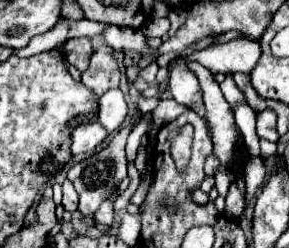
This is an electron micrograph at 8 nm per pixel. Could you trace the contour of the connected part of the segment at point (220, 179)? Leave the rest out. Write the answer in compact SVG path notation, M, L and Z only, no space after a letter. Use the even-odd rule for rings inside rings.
M219 167L215 173L215 187L221 197L227 197L231 181L233 181L233 173L229 173L229 169L225 169L225 167Z

